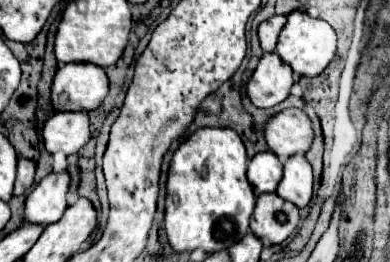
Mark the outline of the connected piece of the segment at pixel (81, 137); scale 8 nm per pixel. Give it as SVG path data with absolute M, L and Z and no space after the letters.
M55 112L43 126L45 148L65 154L77 154L91 138L87 112Z

